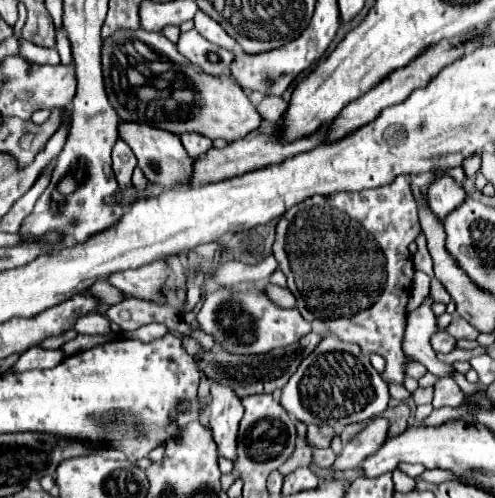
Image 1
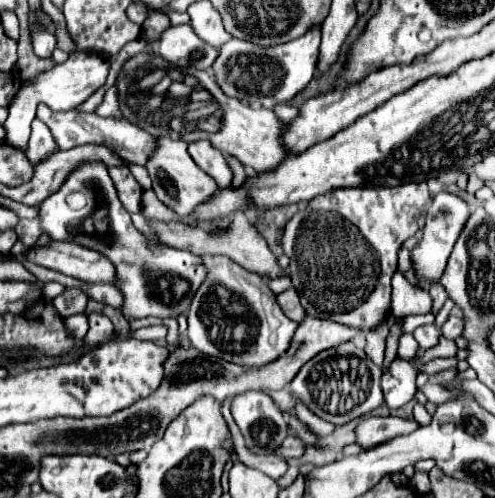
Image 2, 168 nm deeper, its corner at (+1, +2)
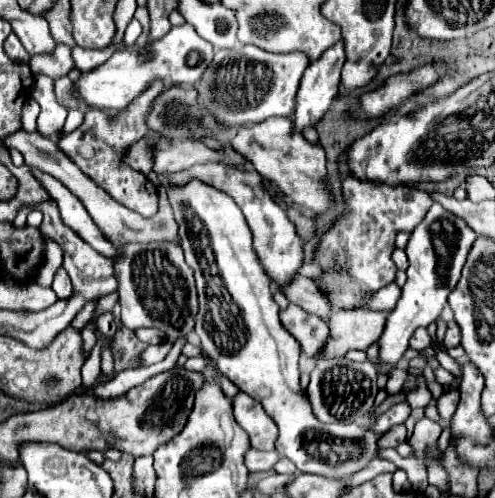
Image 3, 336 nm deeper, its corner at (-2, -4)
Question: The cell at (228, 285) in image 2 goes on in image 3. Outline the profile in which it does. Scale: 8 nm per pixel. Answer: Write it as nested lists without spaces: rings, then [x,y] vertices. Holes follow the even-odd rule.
[[[188,180],[180,188],[168,186],[168,200],[174,210],[174,218],[180,226],[180,246],[184,250],[186,262],[196,274],[198,284],[198,300],[200,310],[196,314],[196,334],[200,336],[200,344],[204,352],[212,360],[216,360],[218,368],[246,394],[254,396],[268,416],[272,416],[278,424],[280,436],[276,440],[276,450],[292,460],[300,472],[320,474],[326,478],[346,478],[354,472],[368,466],[368,462],[376,456],[376,434],[372,430],[364,430],[356,424],[322,424],[310,408],[308,396],[300,390],[300,372],[298,372],[298,358],[300,358],[300,344],[294,336],[282,326],[278,318],[278,304],[270,292],[270,280],[252,248],[252,232],[234,204],[234,200],[202,180]]]

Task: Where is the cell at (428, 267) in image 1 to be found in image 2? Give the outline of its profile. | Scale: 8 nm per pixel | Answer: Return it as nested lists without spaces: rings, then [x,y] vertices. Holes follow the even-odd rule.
[[[432,282],[430,284],[429,293],[433,299],[431,313],[436,315],[447,300],[447,293],[440,282]]]

